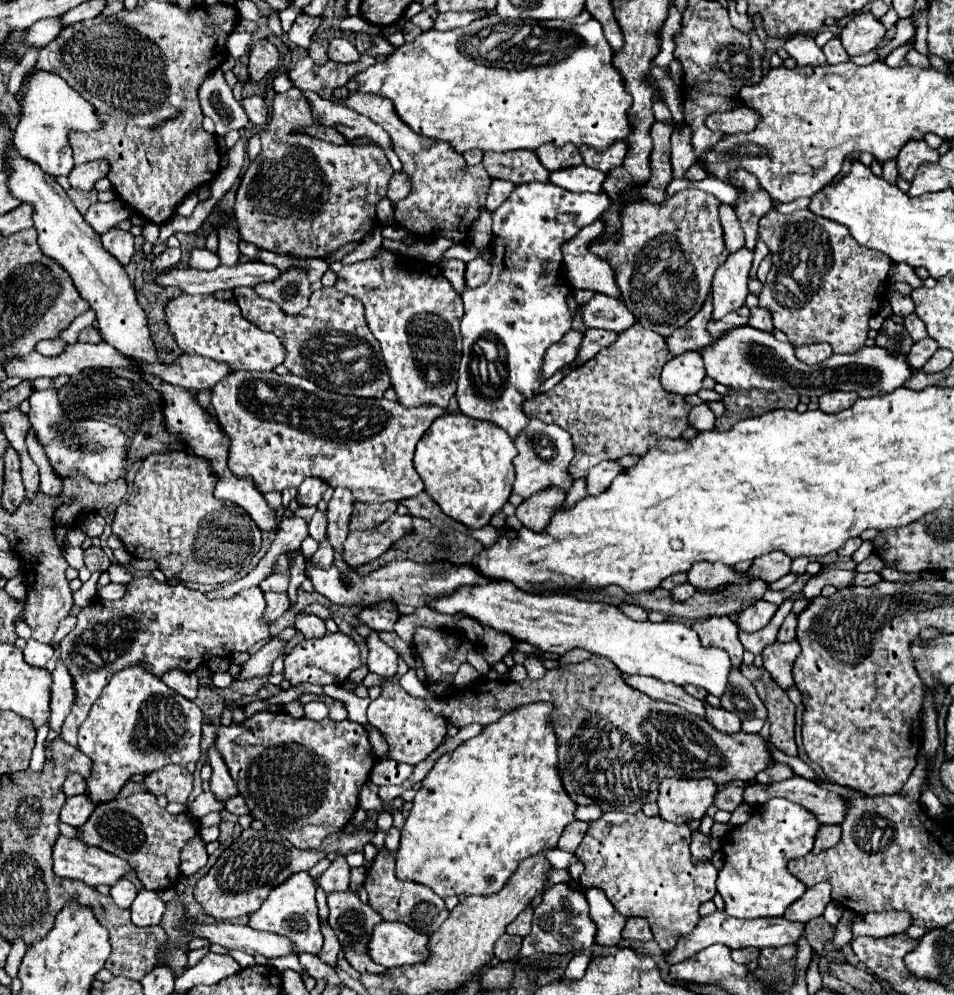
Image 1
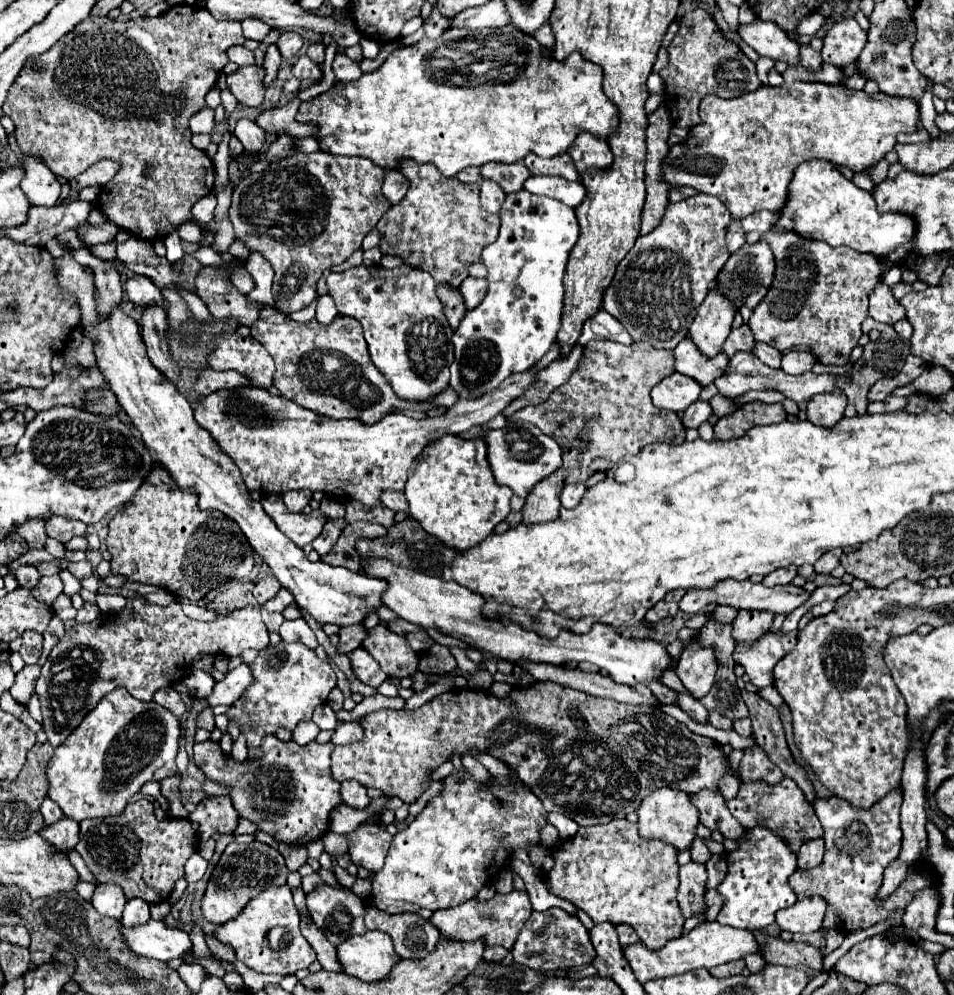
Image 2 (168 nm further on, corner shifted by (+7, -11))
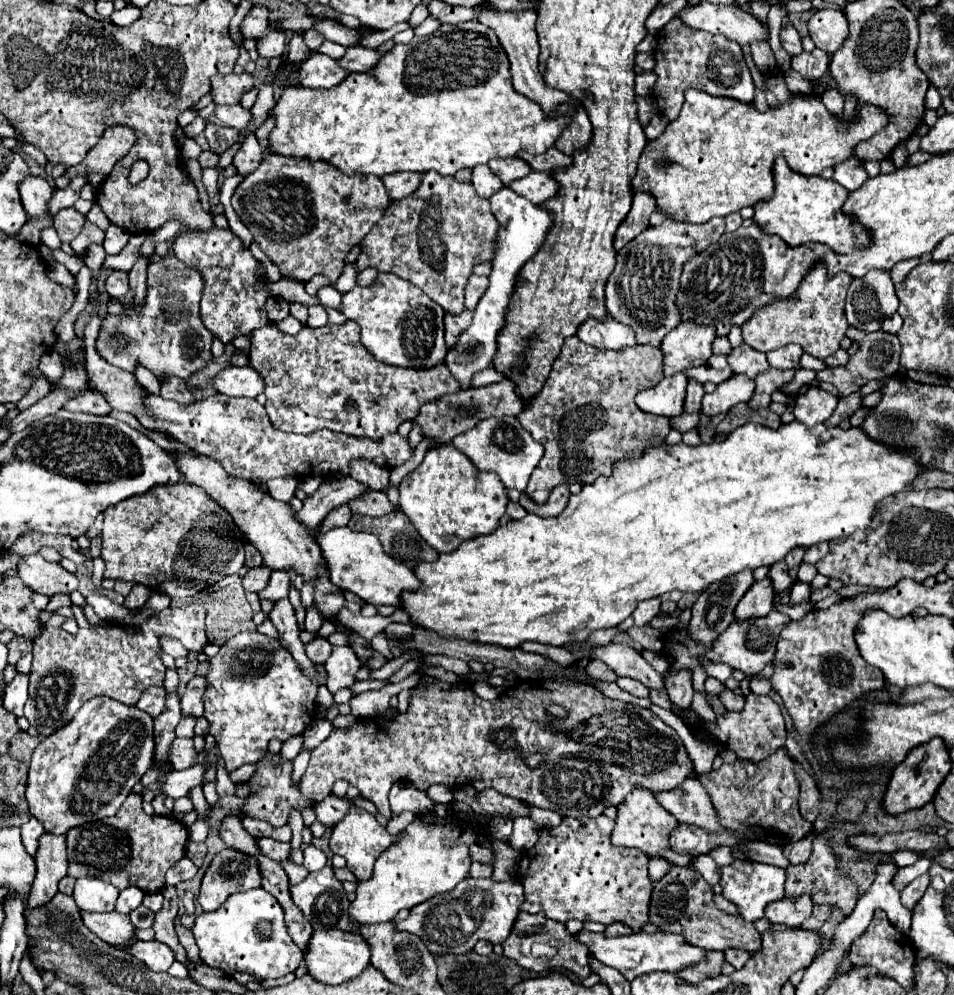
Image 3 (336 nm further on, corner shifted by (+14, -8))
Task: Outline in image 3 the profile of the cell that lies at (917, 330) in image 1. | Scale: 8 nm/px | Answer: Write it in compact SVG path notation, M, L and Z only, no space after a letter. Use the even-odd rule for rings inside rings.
M894 312L892 316L888 316L888 318L882 322L882 330L884 330L884 332L896 334L900 328L902 328L902 318L900 318L898 312Z

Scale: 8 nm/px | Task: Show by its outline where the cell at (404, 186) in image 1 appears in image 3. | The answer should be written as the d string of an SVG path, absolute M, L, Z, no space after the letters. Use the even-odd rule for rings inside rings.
M400 172L396 176L384 176L382 182L384 182L390 198L400 200L400 198L406 198L408 194L412 194L420 186L422 174L420 172Z

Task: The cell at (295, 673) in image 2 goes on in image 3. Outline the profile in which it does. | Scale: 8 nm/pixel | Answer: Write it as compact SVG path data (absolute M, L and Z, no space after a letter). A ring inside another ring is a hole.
M240 632L228 638L220 646L220 652L208 662L206 684L208 688L204 692L204 718L210 724L208 734L216 738L218 752L228 772L240 768L242 764L254 764L262 760L266 754L268 742L272 738L286 742L288 738L302 734L306 726L312 722L314 712L316 712L314 698L318 692L318 684L308 680L300 672L300 666L296 664L296 660L292 658L288 650L284 650L276 640L260 632Z

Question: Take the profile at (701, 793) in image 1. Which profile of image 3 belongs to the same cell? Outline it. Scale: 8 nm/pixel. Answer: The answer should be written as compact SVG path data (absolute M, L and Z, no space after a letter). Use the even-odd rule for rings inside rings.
M636 788L632 794L628 794L624 798L624 802L616 810L618 810L618 814L614 820L616 826L612 828L612 844L638 848L638 850L646 852L646 856L650 856L650 858L662 850L668 850L668 836L676 828L678 820L656 802L656 798L650 790Z

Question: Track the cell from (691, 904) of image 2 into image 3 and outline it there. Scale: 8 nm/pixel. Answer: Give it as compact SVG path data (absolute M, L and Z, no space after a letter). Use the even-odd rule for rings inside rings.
M672 866L668 874L658 880L652 888L652 906L648 924L658 926L660 932L680 934L688 944L706 948L706 950L726 950L726 948L744 948L754 954L760 950L760 934L754 924L746 922L742 916L730 916L716 908L714 892L704 878L688 866Z

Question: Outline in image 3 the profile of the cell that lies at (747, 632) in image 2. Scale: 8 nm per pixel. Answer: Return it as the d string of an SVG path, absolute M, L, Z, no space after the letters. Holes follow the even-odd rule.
M768 578L758 580L750 586L750 590L744 594L744 598L738 602L734 616L740 620L748 618L760 618L766 616L774 608L774 588Z

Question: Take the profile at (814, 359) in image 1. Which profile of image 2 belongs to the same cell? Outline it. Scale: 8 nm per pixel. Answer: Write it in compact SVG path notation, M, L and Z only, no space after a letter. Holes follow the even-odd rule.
M789 351L781 359L781 369L789 375L801 375L803 371L811 371L815 363L817 359L809 351Z

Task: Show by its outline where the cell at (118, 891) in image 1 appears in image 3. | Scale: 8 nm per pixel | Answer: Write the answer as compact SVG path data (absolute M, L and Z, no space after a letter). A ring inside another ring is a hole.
M78 878L76 890L72 892L72 898L76 898L78 908L86 912L113 911L118 895L117 888L98 878Z

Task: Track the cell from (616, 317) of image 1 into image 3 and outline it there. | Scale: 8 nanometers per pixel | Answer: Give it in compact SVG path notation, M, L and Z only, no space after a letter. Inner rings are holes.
M610 316L606 322L598 320L586 320L580 330L578 338L598 350L622 350L626 346L636 346L636 336L634 330L612 320Z

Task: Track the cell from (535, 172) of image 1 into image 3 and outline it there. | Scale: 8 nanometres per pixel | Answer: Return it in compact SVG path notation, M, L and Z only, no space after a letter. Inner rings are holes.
M514 156L514 158L496 158L496 160L490 160L488 162L490 170L504 182L504 184L510 184L512 180L518 180L518 178L524 178L532 172L530 164L524 162L522 158Z

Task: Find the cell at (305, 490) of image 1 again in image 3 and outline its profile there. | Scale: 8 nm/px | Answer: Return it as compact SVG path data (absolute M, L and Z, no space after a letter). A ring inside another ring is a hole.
M272 478L266 482L266 486L268 486L268 494L272 498L290 502L290 498L294 496L294 490L298 488L298 480L296 478Z

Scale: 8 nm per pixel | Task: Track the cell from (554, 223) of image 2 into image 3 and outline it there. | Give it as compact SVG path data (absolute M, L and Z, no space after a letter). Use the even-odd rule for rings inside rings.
M506 186L490 198L490 206L492 206L492 214L500 222L498 242L496 242L494 260L492 260L490 286L474 310L472 326L460 336L458 344L446 356L446 366L456 376L456 380L460 382L462 388L470 388L470 378L474 372L484 370L492 364L492 356L496 352L496 336L504 326L504 314L508 310L508 302L510 302L510 296L514 290L518 270L522 268L522 264L526 264L540 250L548 230L552 228L552 218L546 210L542 210L540 206L532 204L530 200L514 194Z

